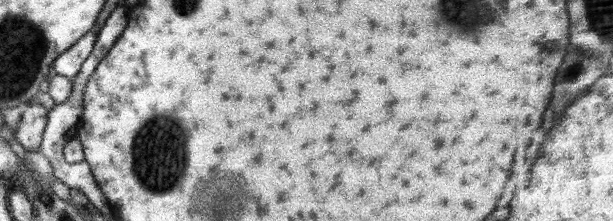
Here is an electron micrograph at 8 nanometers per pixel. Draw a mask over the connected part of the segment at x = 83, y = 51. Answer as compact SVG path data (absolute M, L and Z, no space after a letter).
M94 26L88 33L81 36L71 48L57 56L52 64L53 74L66 76L73 81L81 70L83 62L91 54L97 33Z

